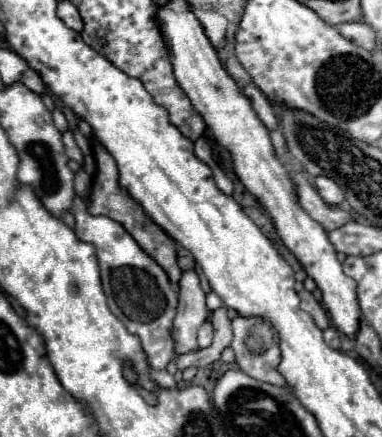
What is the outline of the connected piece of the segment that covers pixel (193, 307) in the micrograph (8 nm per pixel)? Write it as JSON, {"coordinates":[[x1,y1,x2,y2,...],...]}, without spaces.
{"coordinates":[[193,270,183,272,179,288,179,308,173,324,173,338,175,354,185,354,199,350,197,330,209,318,209,310,205,306,205,294,199,286,199,278]]}

